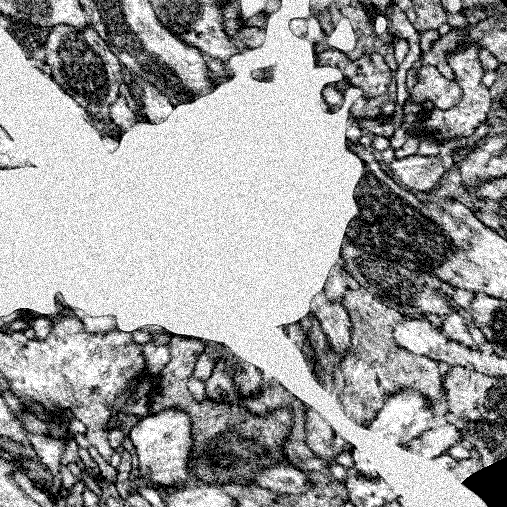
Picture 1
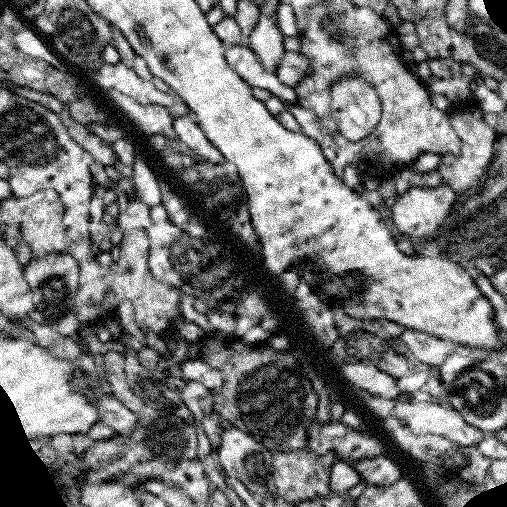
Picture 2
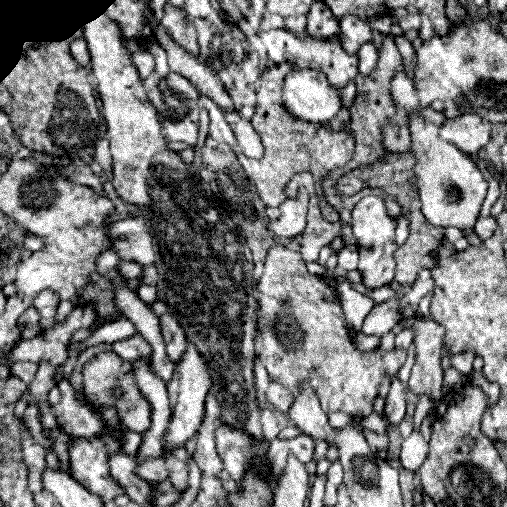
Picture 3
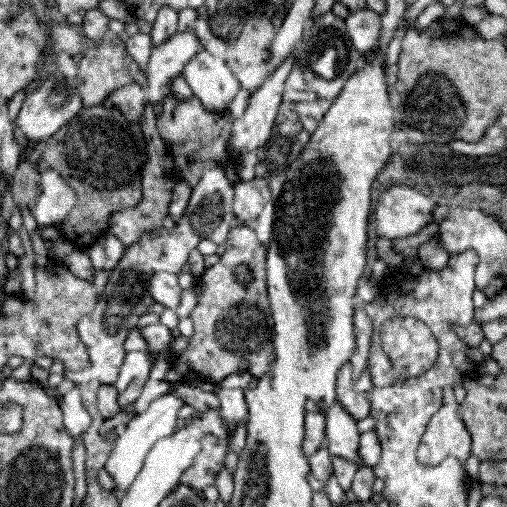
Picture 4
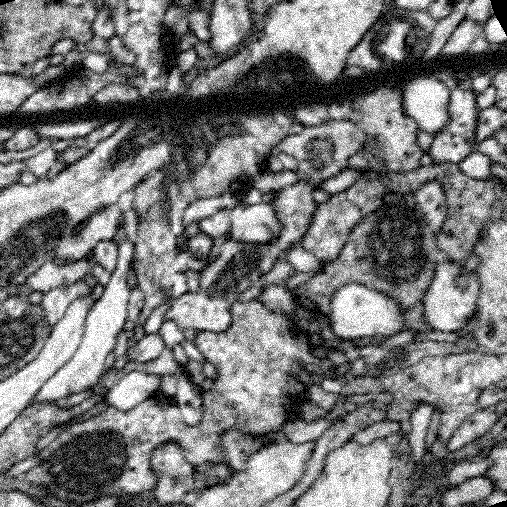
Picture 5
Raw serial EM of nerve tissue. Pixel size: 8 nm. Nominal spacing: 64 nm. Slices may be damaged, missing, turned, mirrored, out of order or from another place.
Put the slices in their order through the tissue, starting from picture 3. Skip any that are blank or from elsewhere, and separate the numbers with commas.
3, 1, 5, 4, 2

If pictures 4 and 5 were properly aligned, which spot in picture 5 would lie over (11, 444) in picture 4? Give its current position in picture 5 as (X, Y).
(140, 464)

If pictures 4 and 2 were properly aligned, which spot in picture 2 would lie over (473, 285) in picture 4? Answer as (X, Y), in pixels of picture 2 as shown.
(440, 115)

